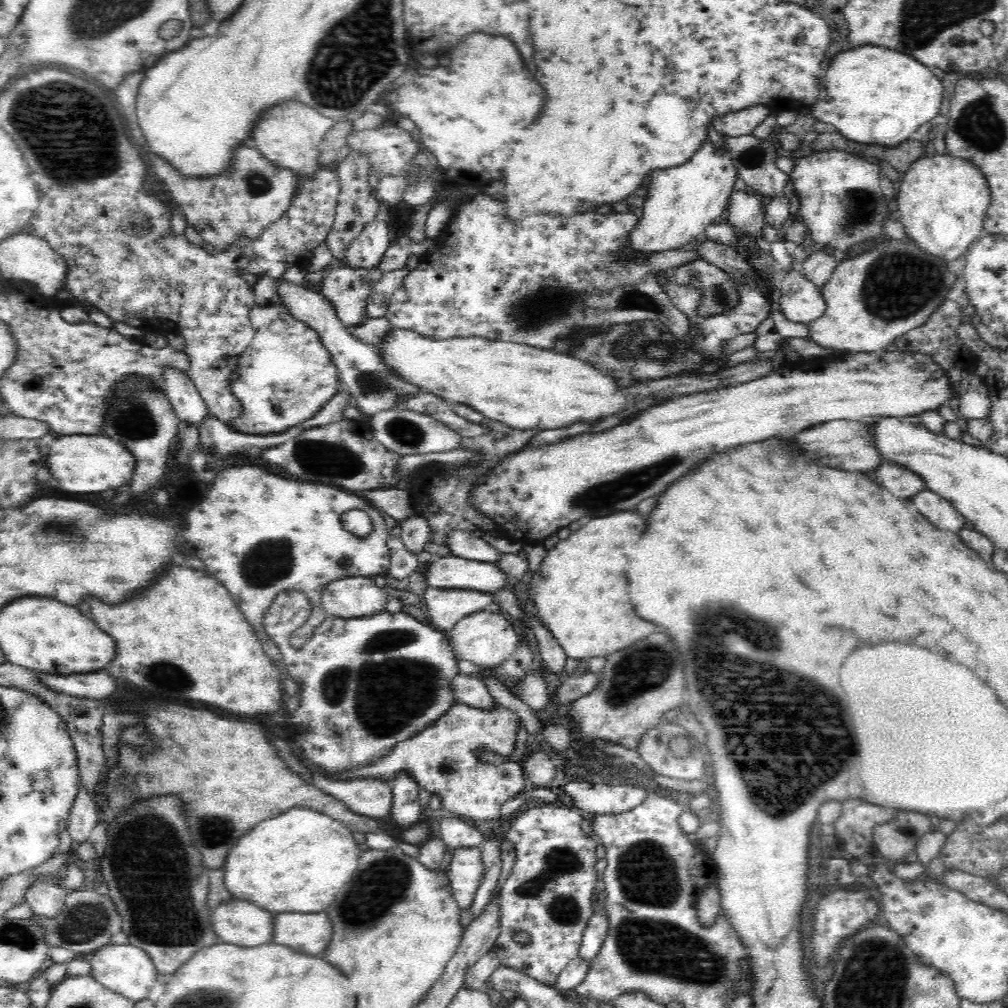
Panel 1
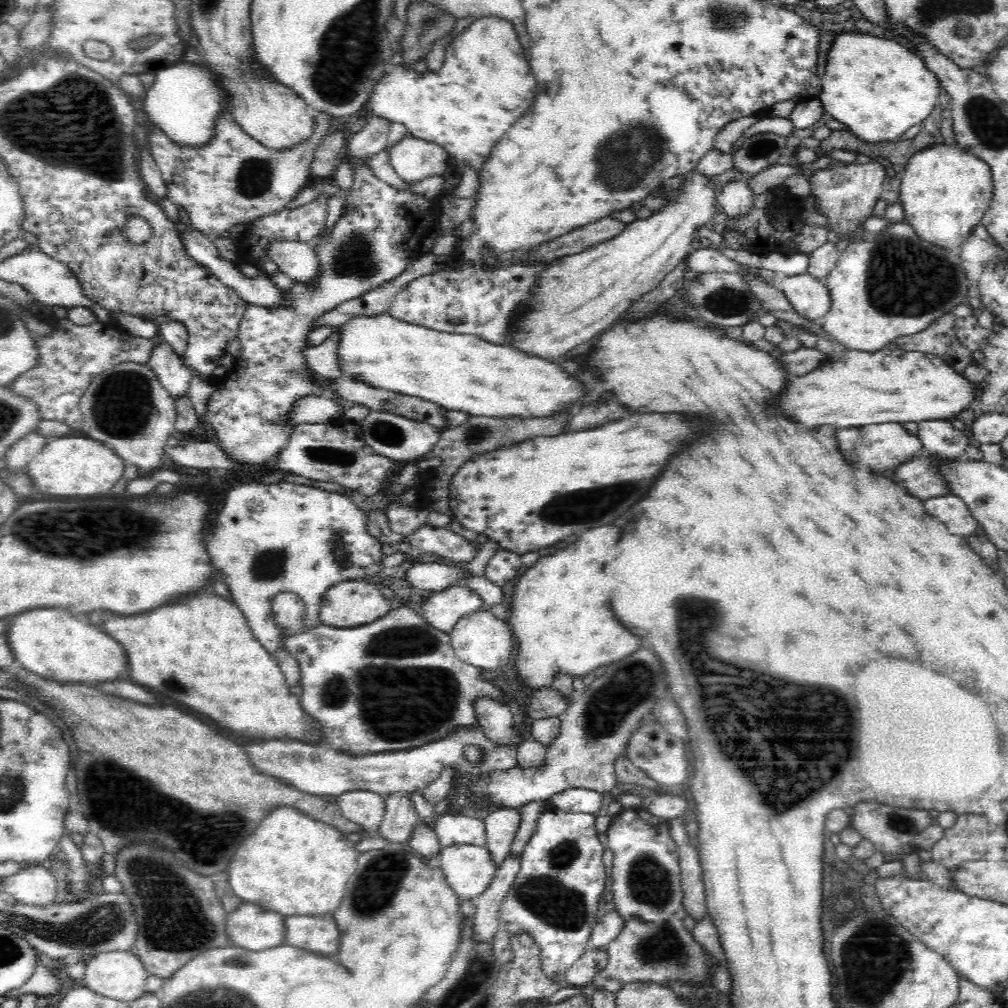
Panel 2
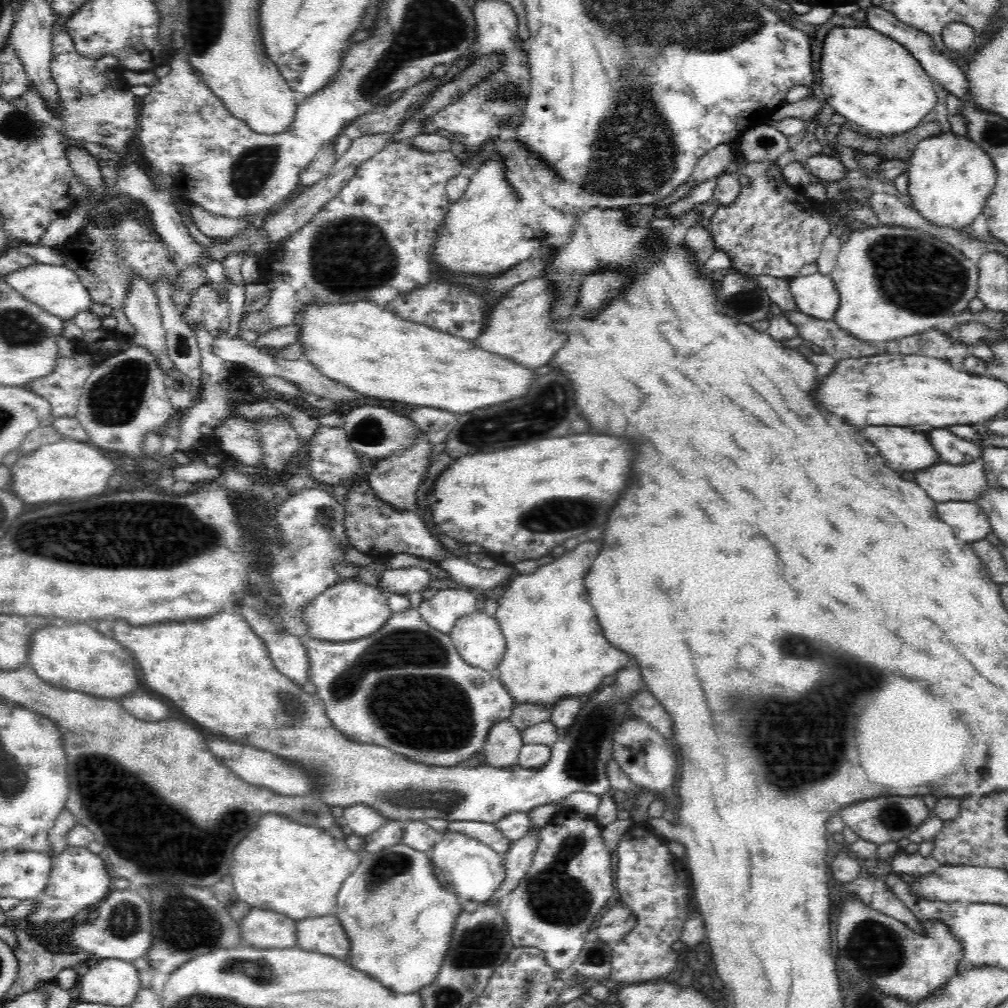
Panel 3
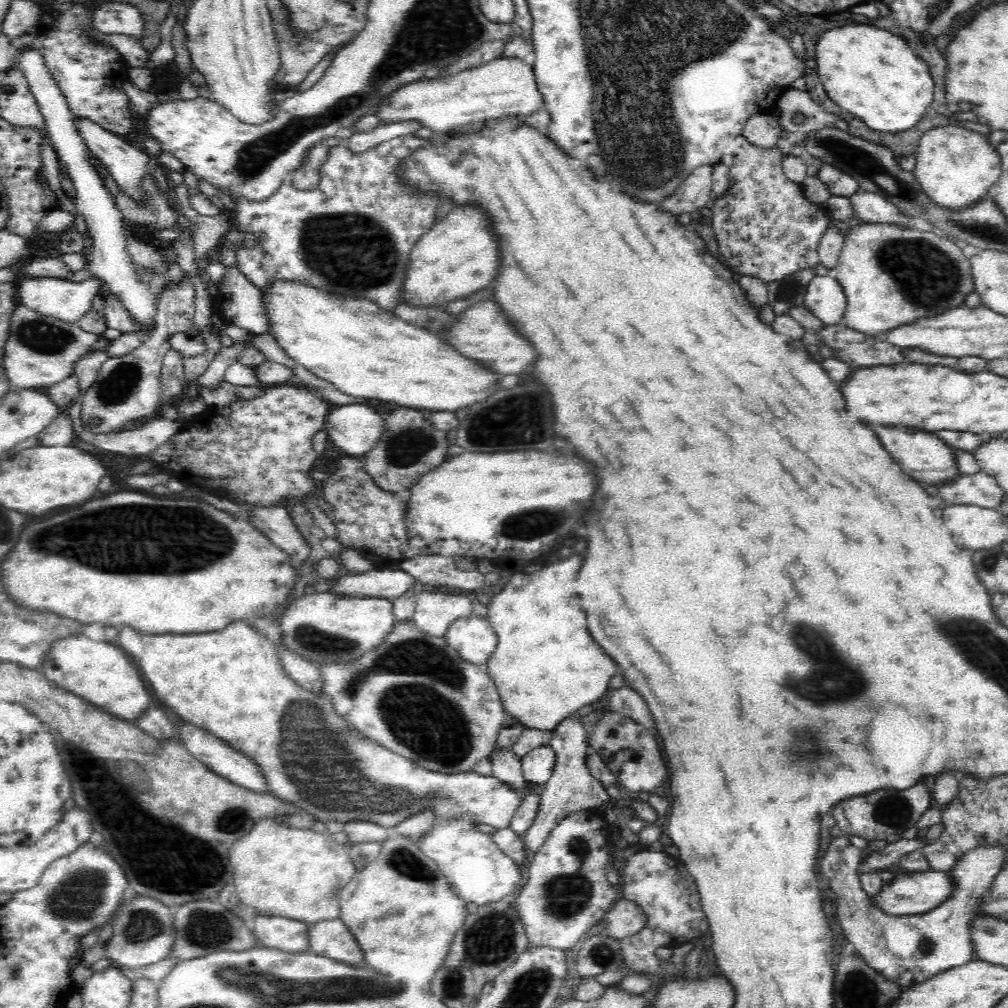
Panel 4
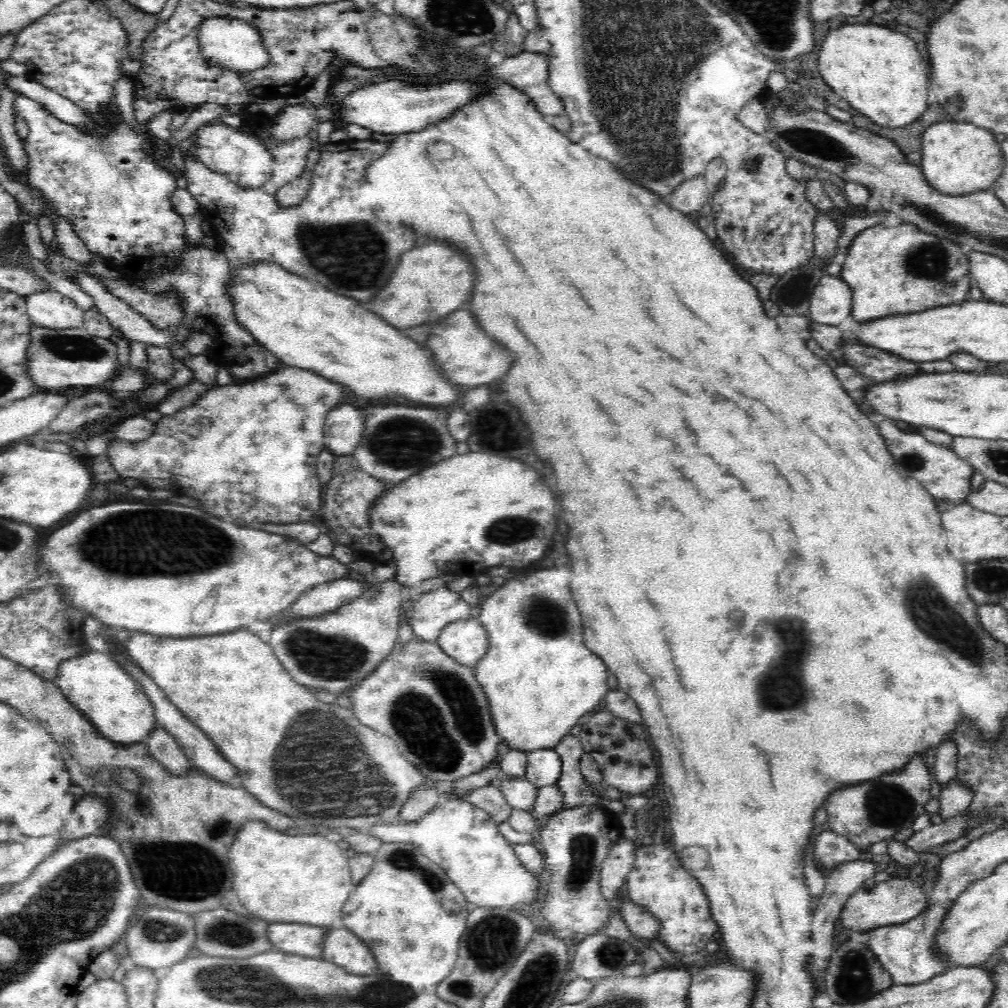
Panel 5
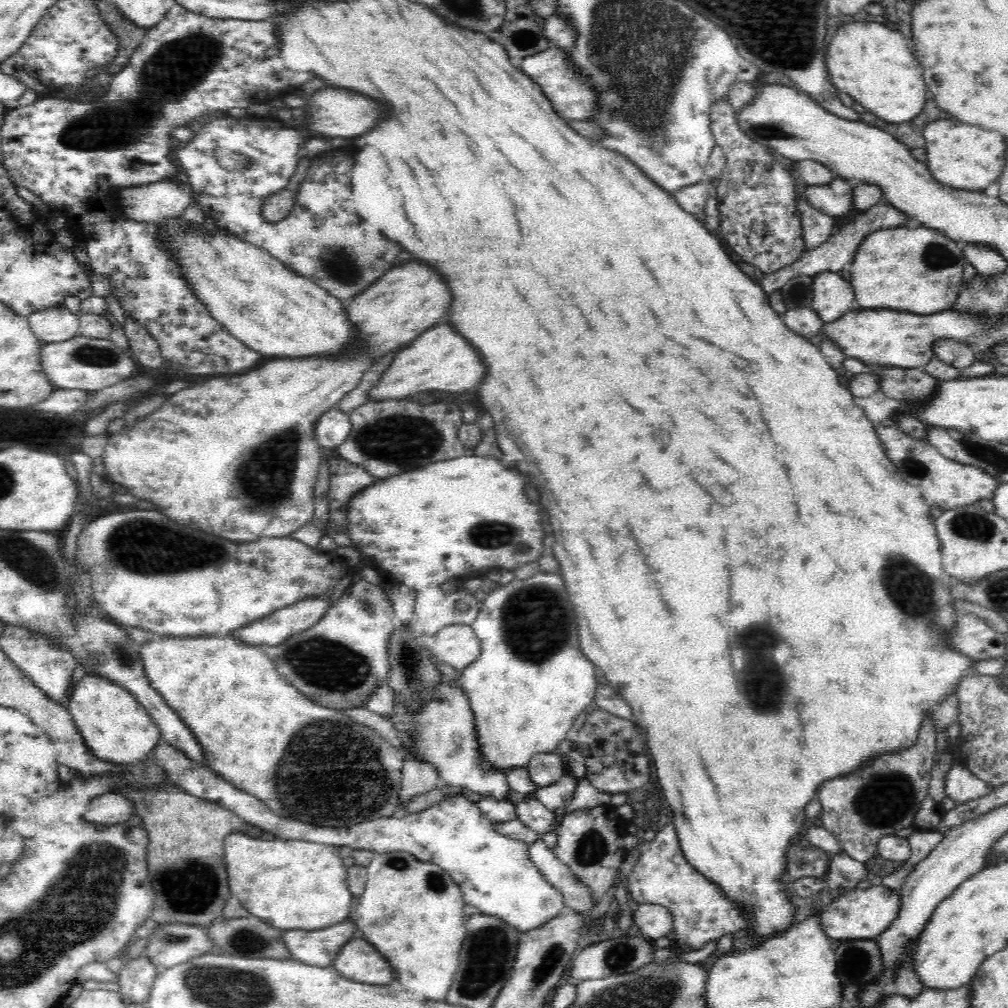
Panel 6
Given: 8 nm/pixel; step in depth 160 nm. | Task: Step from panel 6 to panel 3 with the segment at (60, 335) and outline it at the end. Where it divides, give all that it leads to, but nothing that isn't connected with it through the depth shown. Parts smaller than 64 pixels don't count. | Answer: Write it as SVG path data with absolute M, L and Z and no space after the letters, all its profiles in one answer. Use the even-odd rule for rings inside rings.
M34 263L10 272L10 274L5 274L2 279L24 298L64 320L70 320L78 311L90 311L90 306L92 306L91 295L80 283L78 275L64 265Z

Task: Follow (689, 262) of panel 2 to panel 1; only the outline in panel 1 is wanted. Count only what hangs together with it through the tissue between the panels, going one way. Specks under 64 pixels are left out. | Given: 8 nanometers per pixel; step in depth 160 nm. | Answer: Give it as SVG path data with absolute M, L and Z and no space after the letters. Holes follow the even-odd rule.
M492 190L483 194L481 192L479 195L473 196L470 199L466 200L464 205L457 210L457 213L452 216L451 221L446 228L446 234L440 234L436 238L433 239L435 244L435 250L430 252L426 252L421 257L419 257L419 263L417 264L414 270L409 270L408 276L404 278L404 282L402 282L402 286L400 289L395 290L394 294L392 294L392 298L388 301L387 313L385 314L388 321L392 323L392 326L395 328L404 328L404 330L413 330L418 334L424 335L426 338L434 338L434 339L446 339L446 338L466 338L471 336L484 337L490 340L500 340L504 342L513 342L519 345L528 345L538 348L552 348L558 340L565 340L566 338L576 338L578 334L584 334L584 330L594 330L594 328L600 328L600 326L610 326L610 324L624 324L624 322L632 322L639 320L658 320L661 324L665 324L666 328L676 336L676 340L678 340L678 344L682 342L684 346L686 344L690 344L691 336L688 336L688 332L690 332L690 321L686 314L682 311L678 310L673 304L670 298L666 295L666 292L663 290L663 286L659 284L659 281L656 279L656 272L660 272L660 270L668 270L670 267L677 267L684 263L689 263L690 261L700 259L698 253L695 249L690 250L665 250L659 253L642 253L640 257L640 253L636 255L634 251L630 251L628 249L628 236L632 234L632 231L635 230L635 227L638 225L638 216L633 214L632 212L628 212L627 214L623 213L612 213L612 214L598 214L598 212L584 212L584 214L568 214L568 216L551 216L550 214L534 214L534 216L528 216L528 218L522 218L520 222L515 222L511 220L509 216L505 214L506 211L506 201L500 201L499 199L493 198Z

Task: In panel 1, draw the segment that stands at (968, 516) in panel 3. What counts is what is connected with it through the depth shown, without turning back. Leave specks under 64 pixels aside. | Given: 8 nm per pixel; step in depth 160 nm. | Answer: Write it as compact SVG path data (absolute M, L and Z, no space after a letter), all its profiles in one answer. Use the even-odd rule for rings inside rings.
M928 489L922 490L920 494L914 494L914 498L910 500L934 526L940 526L940 530L957 533L967 522L966 517L961 515L949 500Z

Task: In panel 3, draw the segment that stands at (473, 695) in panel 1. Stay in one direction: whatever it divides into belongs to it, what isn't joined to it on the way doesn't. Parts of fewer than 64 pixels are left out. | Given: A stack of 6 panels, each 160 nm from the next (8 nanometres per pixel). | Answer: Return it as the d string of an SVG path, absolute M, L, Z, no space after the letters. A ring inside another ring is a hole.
M510 719L496 721L487 734L482 751L487 765L493 768L518 766L522 741L521 730L510 723Z

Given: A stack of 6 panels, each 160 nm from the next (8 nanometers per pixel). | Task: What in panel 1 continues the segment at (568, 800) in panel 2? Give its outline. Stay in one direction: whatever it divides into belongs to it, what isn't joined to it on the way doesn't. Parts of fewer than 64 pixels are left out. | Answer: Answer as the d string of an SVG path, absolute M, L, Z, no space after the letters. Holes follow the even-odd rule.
M570 780L565 784L564 792L572 797L572 806L582 810L585 815L602 815L602 814L618 814L620 812L628 812L632 808L636 808L644 799L646 791L641 787L633 785L606 785L599 783L590 783L582 780Z

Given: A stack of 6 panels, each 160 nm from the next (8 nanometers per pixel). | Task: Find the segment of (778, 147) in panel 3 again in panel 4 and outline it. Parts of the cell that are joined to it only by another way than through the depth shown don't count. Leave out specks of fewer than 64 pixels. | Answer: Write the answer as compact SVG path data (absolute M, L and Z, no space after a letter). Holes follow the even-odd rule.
M754 114L744 125L743 135L754 146L774 149L778 147L778 138L782 130L778 119L772 114Z

